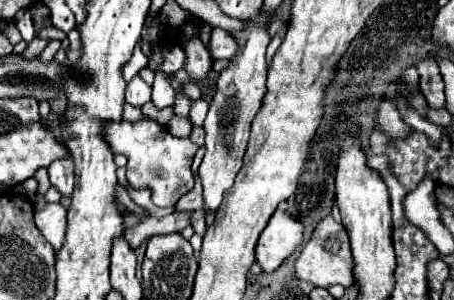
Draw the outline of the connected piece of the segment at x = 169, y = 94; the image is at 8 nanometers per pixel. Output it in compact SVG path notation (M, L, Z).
M156 71L156 79L152 85L152 103L156 107L166 107L174 103L174 87L172 87L172 77L164 71Z

